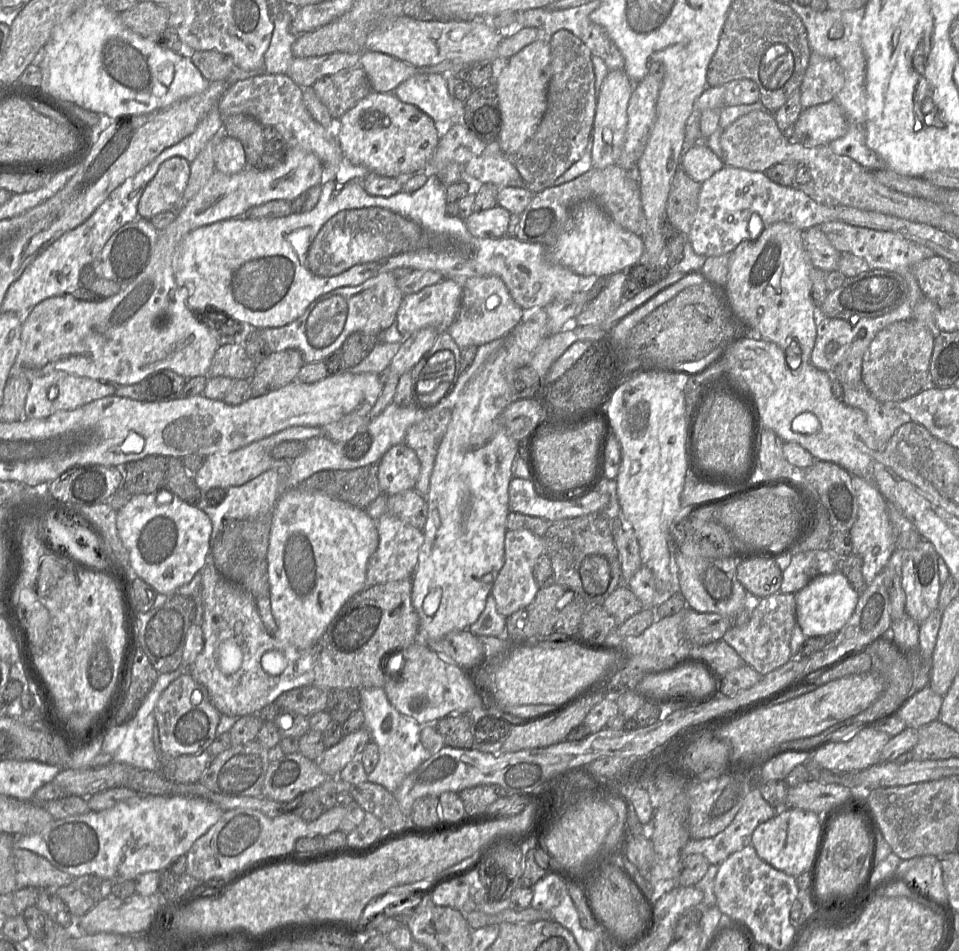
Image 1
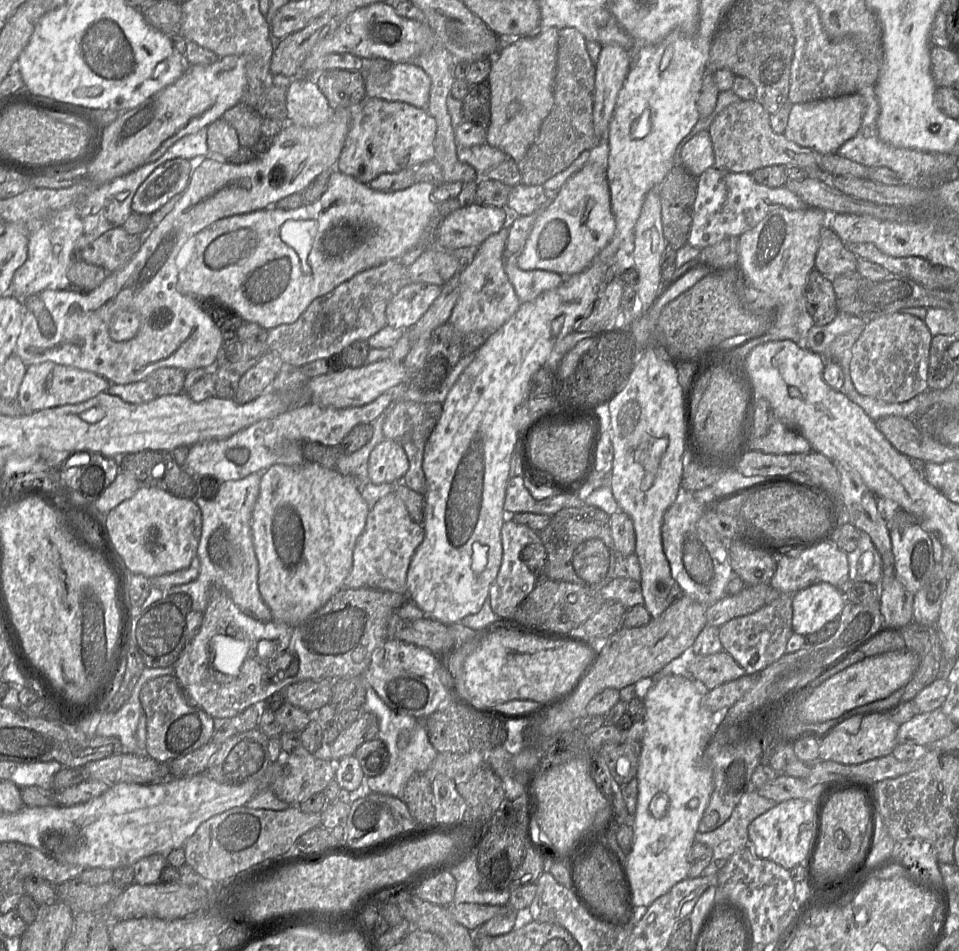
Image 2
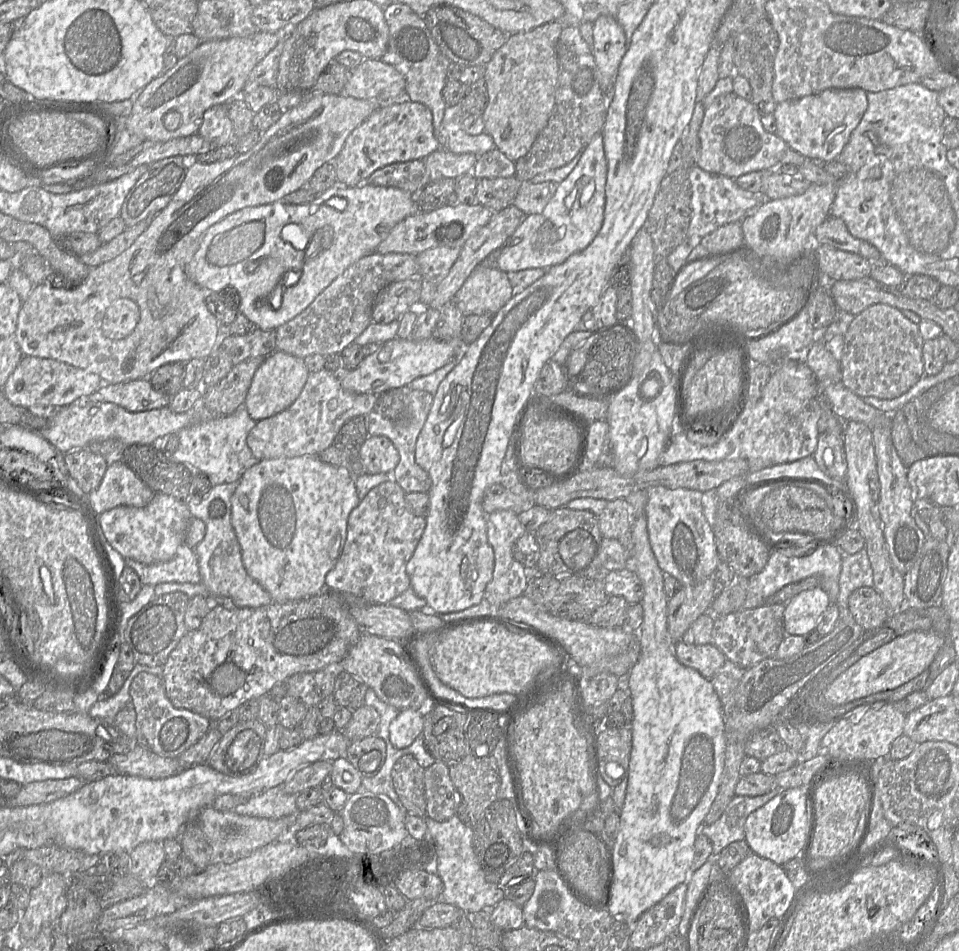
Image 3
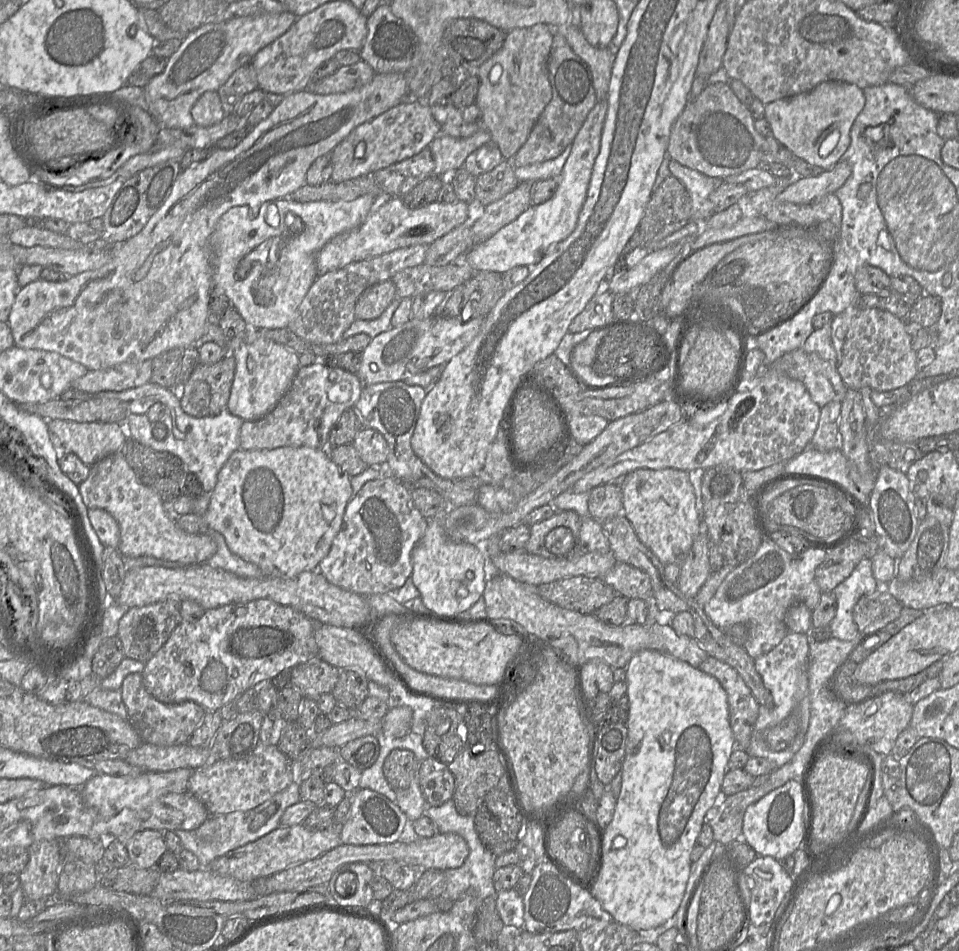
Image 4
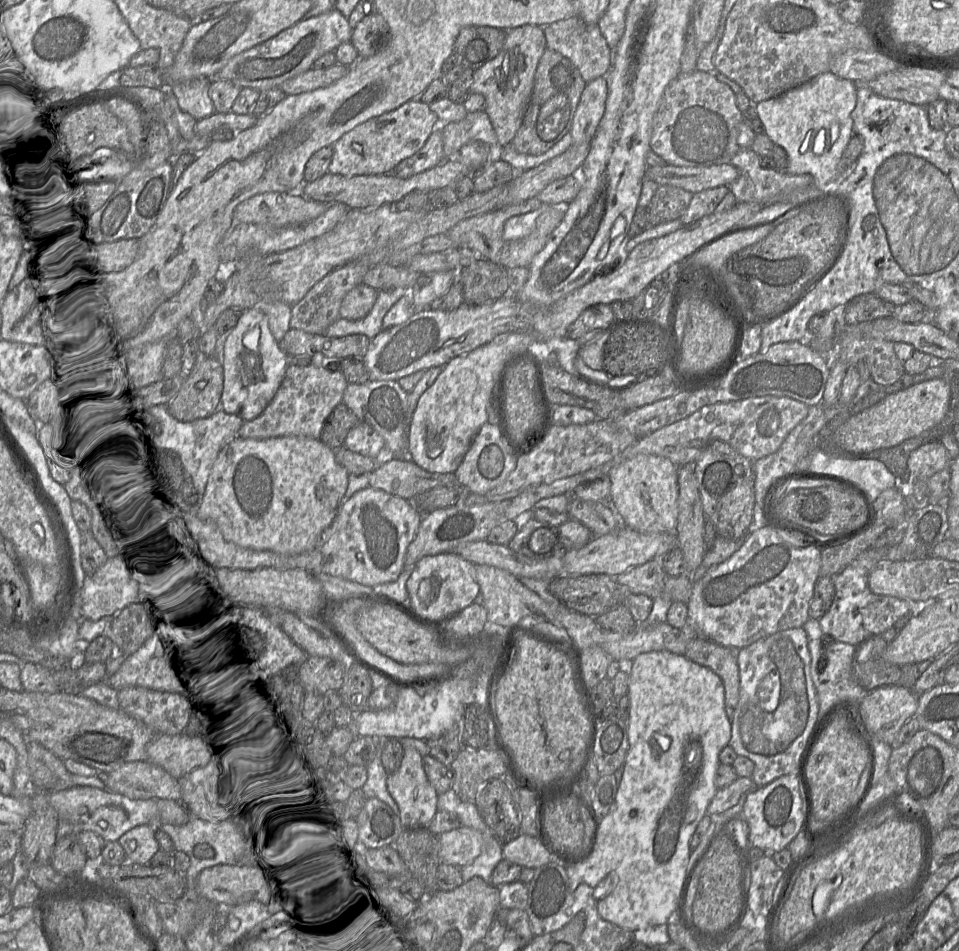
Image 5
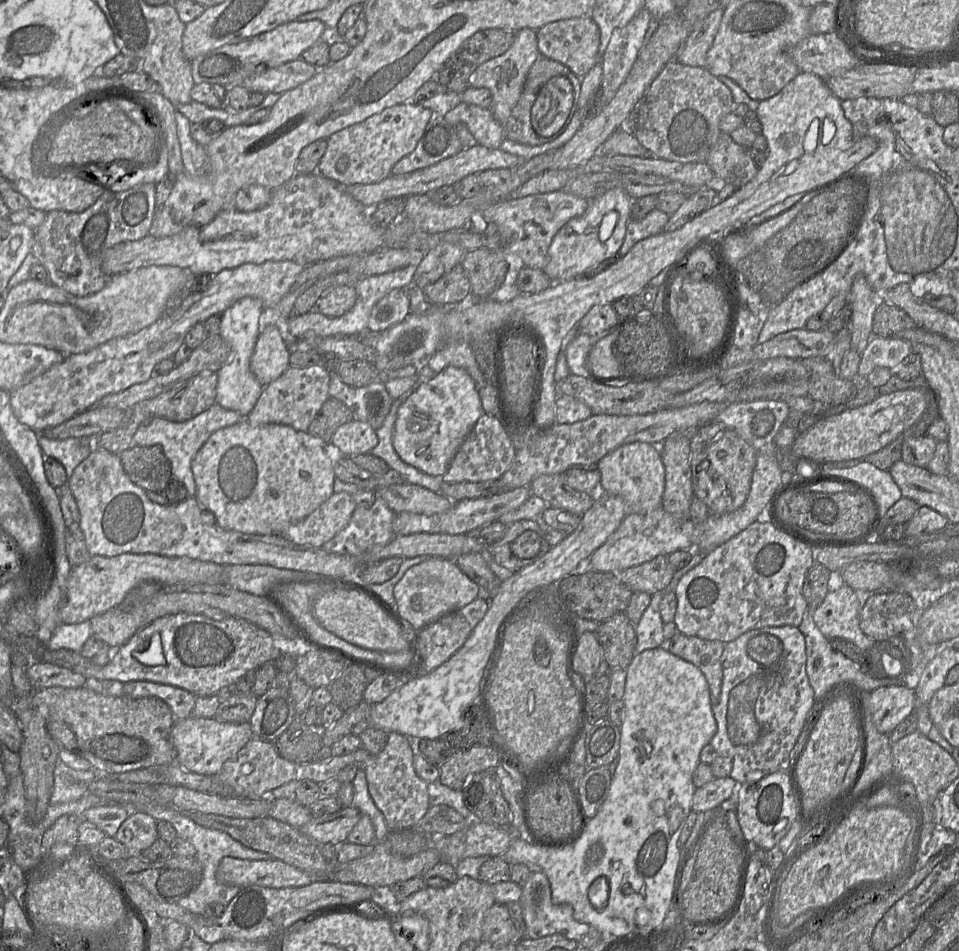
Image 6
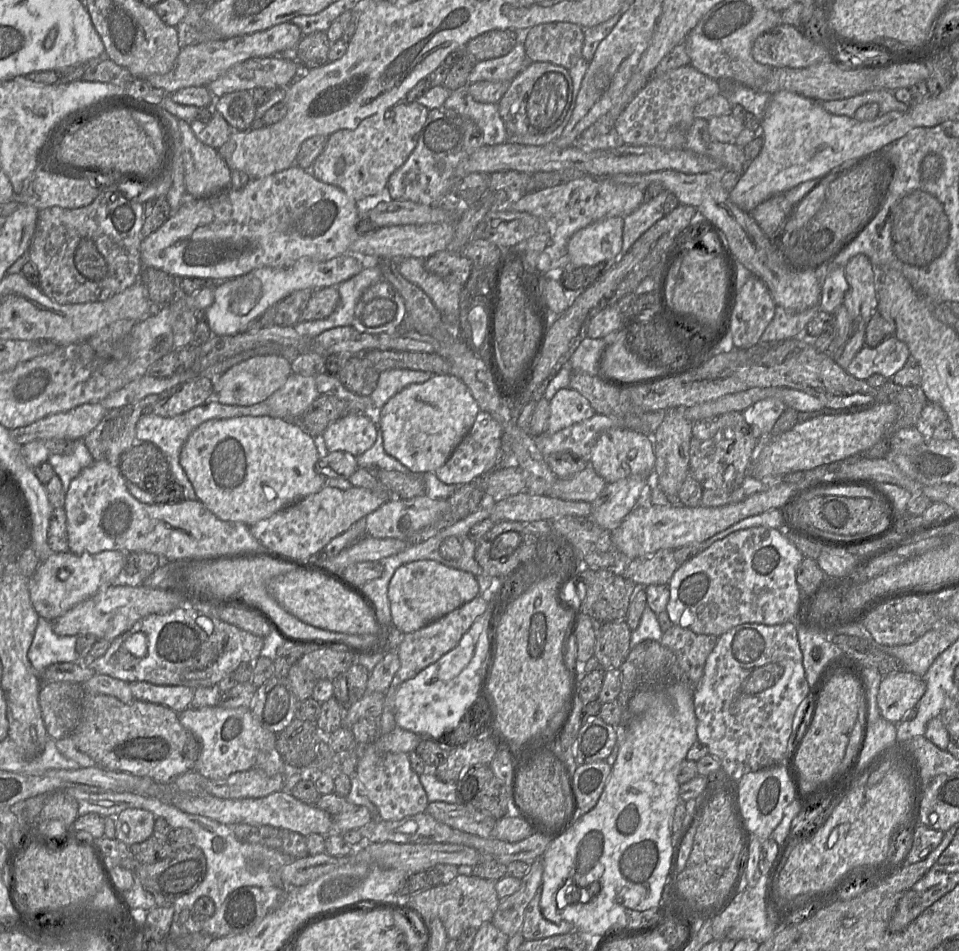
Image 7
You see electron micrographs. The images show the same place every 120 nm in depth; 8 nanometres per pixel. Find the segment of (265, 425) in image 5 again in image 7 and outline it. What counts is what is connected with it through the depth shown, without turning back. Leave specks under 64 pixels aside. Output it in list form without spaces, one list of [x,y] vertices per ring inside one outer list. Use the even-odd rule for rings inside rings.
[[[291,373],[285,384],[268,397],[265,402],[274,418],[301,419],[310,405],[320,396],[315,376]]]

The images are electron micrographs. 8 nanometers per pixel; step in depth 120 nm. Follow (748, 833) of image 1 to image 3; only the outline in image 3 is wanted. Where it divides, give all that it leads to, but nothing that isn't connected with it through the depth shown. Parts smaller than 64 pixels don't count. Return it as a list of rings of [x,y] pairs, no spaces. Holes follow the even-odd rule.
[[[774,787],[770,792],[759,796],[737,796],[730,801],[721,817],[711,825],[703,825],[700,832],[712,843],[712,854],[718,856],[723,848],[732,842],[744,840],[744,824],[750,813],[760,808],[779,794]]]

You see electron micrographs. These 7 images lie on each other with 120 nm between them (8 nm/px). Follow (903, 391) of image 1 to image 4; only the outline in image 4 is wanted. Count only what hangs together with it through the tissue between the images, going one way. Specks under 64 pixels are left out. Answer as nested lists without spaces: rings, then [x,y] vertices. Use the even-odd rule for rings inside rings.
[[[855,307],[855,317],[847,332],[841,361],[836,363],[837,370],[848,389],[860,390],[869,387],[872,390],[890,391],[906,385],[916,377],[917,352],[912,348],[912,335],[906,330],[905,320],[884,310],[858,310]]]

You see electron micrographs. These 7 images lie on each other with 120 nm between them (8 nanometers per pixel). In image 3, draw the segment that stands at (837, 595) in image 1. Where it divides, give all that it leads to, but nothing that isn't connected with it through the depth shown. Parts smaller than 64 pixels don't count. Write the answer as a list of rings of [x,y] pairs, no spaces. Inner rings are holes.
[[[822,587],[803,591],[785,604],[783,628],[786,635],[805,636],[814,630],[829,606],[829,596]]]

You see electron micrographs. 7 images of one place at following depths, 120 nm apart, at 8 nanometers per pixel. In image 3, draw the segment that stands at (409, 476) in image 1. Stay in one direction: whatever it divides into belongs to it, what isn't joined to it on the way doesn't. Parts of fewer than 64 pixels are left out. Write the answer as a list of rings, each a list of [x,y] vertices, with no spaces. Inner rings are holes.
[[[368,436],[358,447],[364,472],[390,474],[399,463],[399,453],[385,436]]]

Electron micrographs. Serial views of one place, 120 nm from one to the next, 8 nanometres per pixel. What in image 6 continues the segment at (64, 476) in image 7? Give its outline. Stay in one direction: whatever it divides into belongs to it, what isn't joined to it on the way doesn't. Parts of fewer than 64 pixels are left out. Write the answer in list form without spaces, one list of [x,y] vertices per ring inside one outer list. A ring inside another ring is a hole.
[[[38,434],[39,445],[45,457],[54,458],[65,468],[68,479],[75,468],[85,460],[96,447],[96,439],[67,438],[49,439]]]

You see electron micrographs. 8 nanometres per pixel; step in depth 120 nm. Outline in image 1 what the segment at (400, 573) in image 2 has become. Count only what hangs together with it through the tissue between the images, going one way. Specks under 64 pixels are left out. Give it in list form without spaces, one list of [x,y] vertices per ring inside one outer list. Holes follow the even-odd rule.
[[[388,512],[376,520],[376,526],[379,543],[367,564],[366,586],[410,579],[416,570],[419,549],[424,542],[423,530],[403,522]]]

